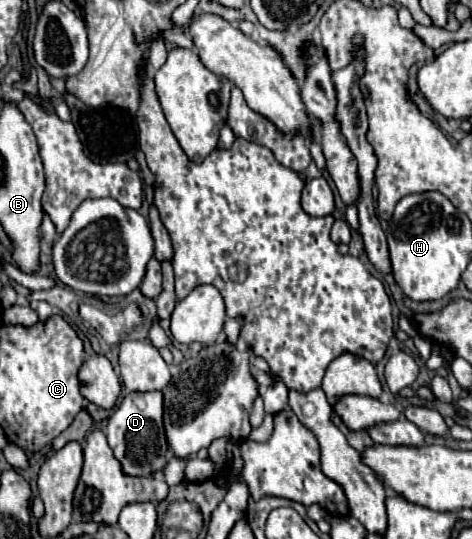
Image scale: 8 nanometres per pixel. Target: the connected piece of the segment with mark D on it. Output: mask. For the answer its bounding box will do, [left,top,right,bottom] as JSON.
[107,390,167,476]

